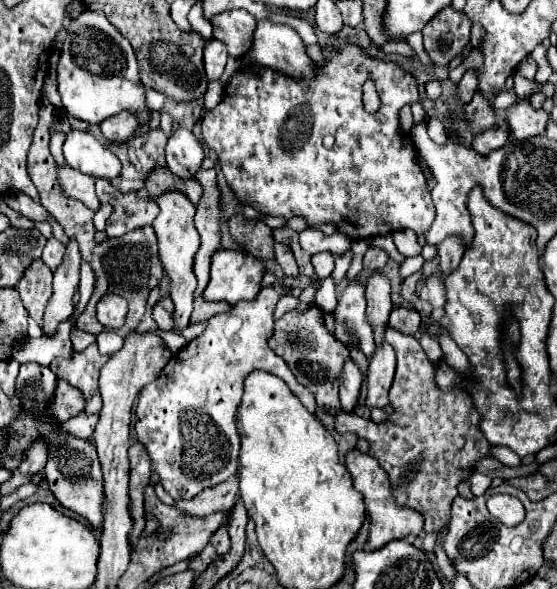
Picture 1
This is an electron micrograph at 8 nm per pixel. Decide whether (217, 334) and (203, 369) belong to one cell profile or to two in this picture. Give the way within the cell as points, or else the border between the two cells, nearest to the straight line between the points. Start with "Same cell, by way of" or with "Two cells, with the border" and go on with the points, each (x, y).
Same cell, by way of (213, 350)

